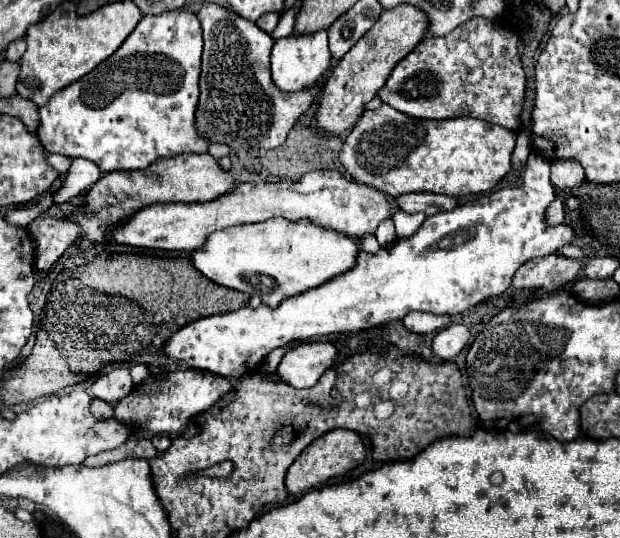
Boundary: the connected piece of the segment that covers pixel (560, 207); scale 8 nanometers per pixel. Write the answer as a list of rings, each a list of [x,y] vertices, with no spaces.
[[[556,195],[556,199],[548,207],[548,221],[552,221],[552,223],[564,221],[564,203],[562,203],[562,197],[560,195]]]

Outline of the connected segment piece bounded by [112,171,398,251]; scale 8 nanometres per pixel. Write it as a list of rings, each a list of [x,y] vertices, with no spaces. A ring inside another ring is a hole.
[[[310,171],[298,181],[276,181],[276,183],[240,183],[234,191],[216,197],[214,201],[206,203],[170,203],[170,205],[148,205],[134,213],[130,219],[126,219],[114,233],[116,243],[126,243],[134,247],[148,247],[148,249],[166,249],[166,251],[196,251],[200,249],[206,239],[220,229],[232,227],[232,225],[242,225],[242,223],[258,223],[266,219],[288,219],[288,221],[312,221],[320,227],[332,229],[340,235],[362,239],[366,235],[374,235],[378,225],[384,219],[390,219],[396,213],[398,207],[394,207],[384,193],[378,189],[372,189],[368,185],[350,181],[342,177],[338,171]]]

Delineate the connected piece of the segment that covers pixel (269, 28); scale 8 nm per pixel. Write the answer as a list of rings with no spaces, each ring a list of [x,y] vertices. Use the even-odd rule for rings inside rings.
[[[264,13],[258,21],[256,21],[256,25],[260,27],[260,29],[264,29],[266,33],[272,33],[274,29],[276,29],[276,25],[278,25],[278,21],[280,21],[280,13]]]

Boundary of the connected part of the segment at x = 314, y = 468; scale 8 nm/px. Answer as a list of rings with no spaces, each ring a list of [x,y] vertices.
[[[332,429],[328,433],[324,433],[322,437],[318,437],[316,441],[312,441],[298,457],[296,461],[290,465],[288,473],[286,473],[286,487],[290,493],[298,495],[298,493],[306,493],[310,489],[320,487],[322,483],[326,483],[332,477],[344,475],[346,471],[362,465],[366,459],[366,447],[362,443],[362,437],[356,431],[348,431],[348,429]]]

